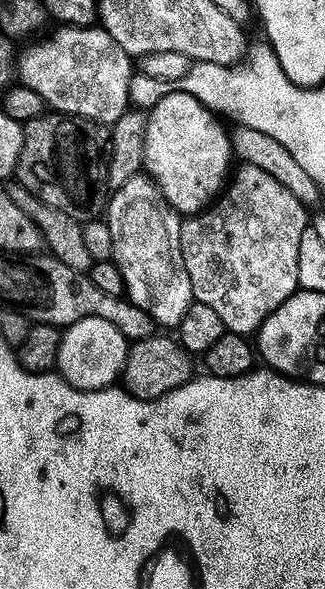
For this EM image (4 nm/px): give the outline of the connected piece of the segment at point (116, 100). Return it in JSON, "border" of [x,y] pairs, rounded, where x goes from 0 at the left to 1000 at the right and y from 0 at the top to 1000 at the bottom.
{"border":[[[182,42],[169,49],[172,53],[157,59],[157,68],[135,80],[95,80],[74,100],[68,95],[52,114],[68,146],[120,160],[142,180],[172,190],[197,195],[246,195],[302,209],[345,212],[397,187],[391,160],[403,154],[406,95],[391,93],[385,83],[372,83],[372,76],[360,76],[360,70],[348,70],[348,63],[335,63],[335,56],[317,51],[314,44]]]}

